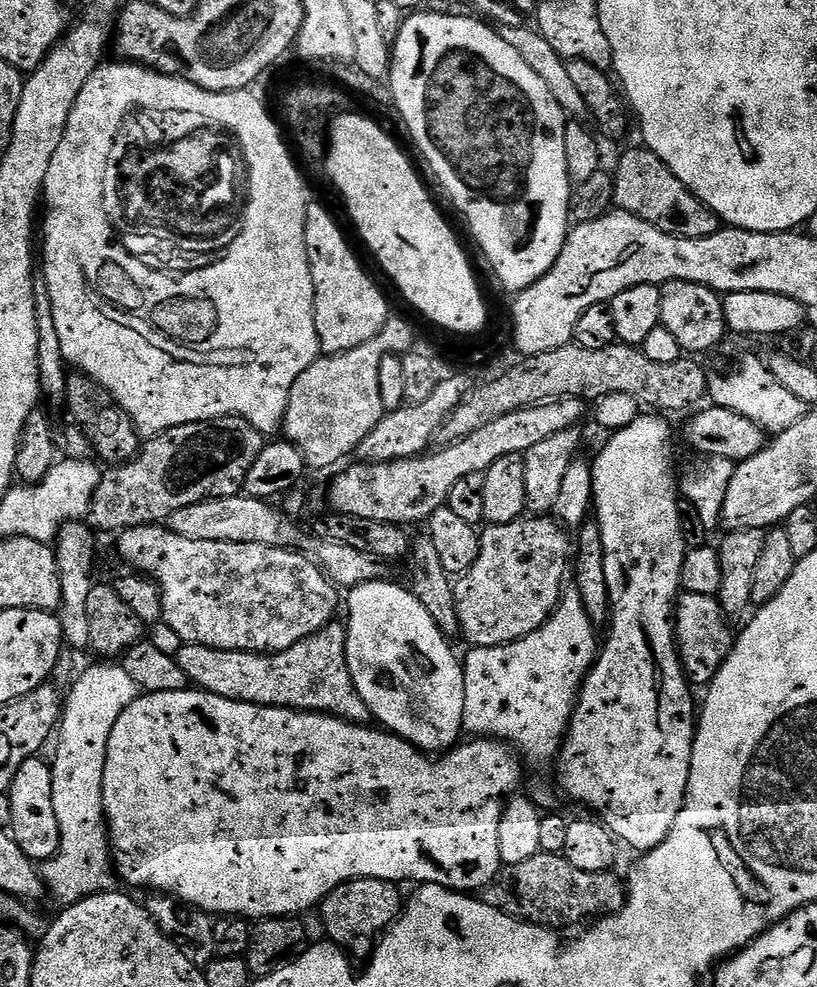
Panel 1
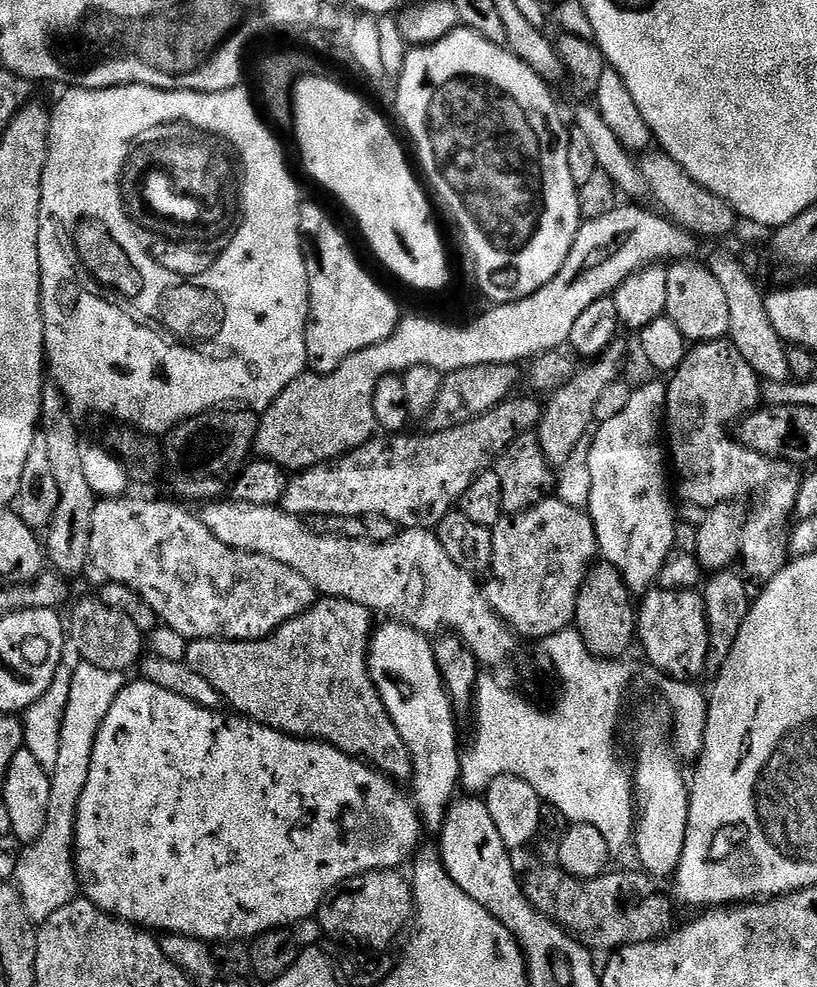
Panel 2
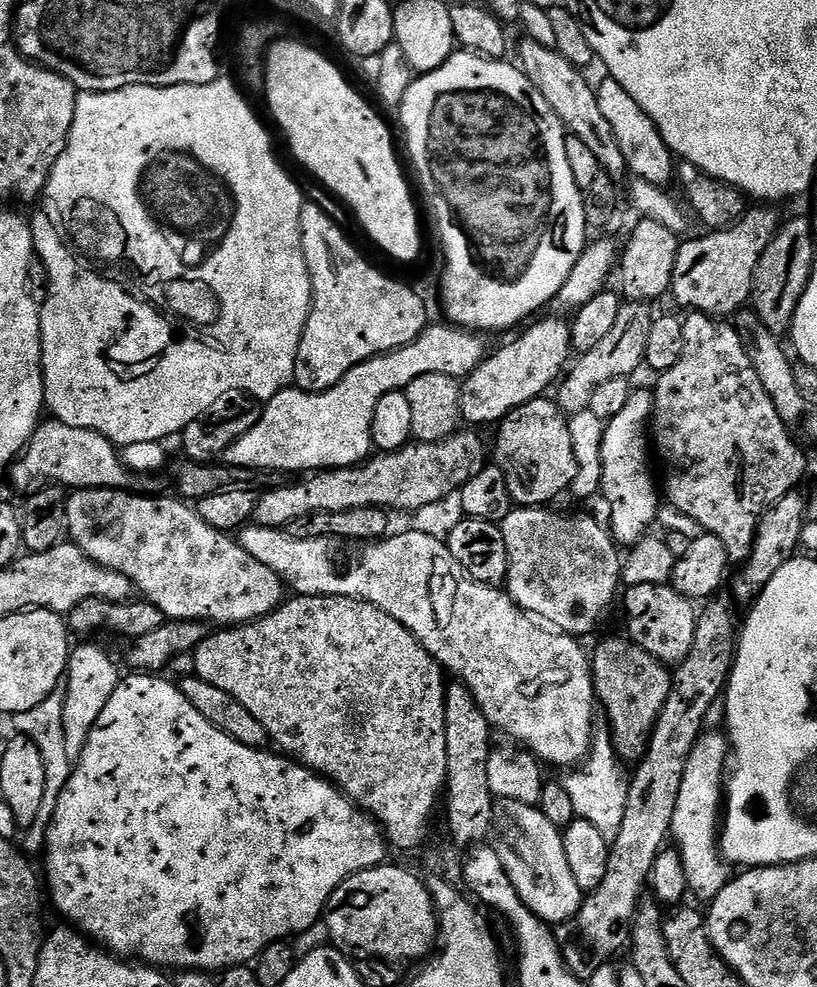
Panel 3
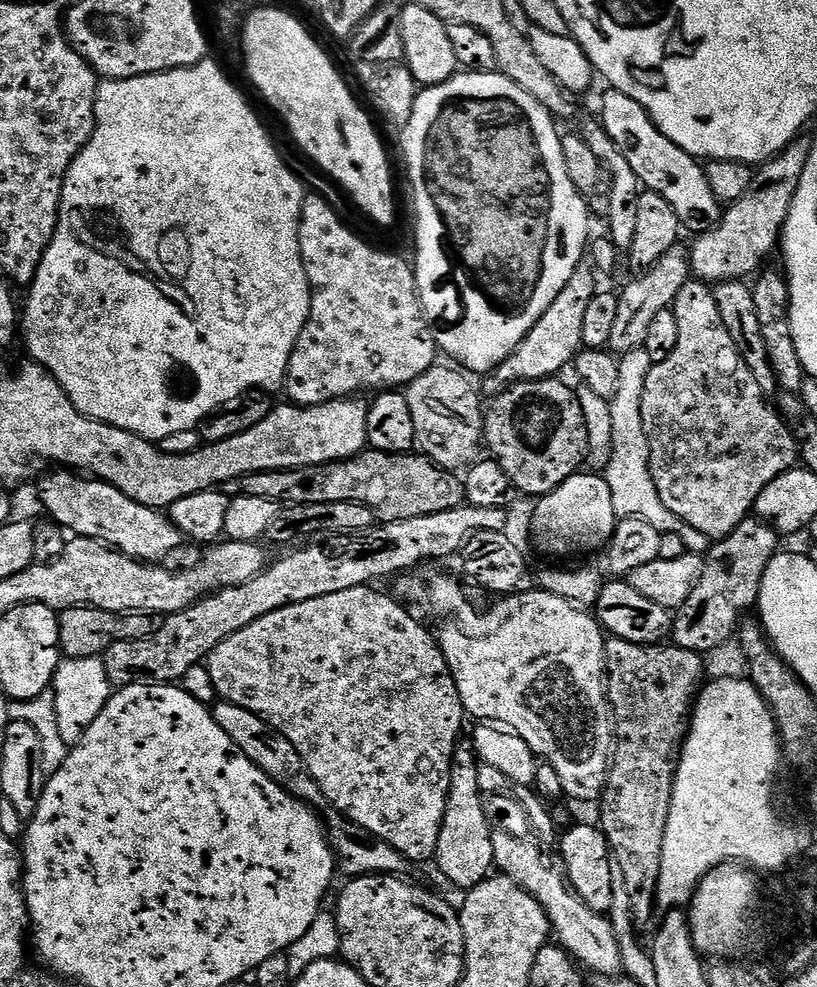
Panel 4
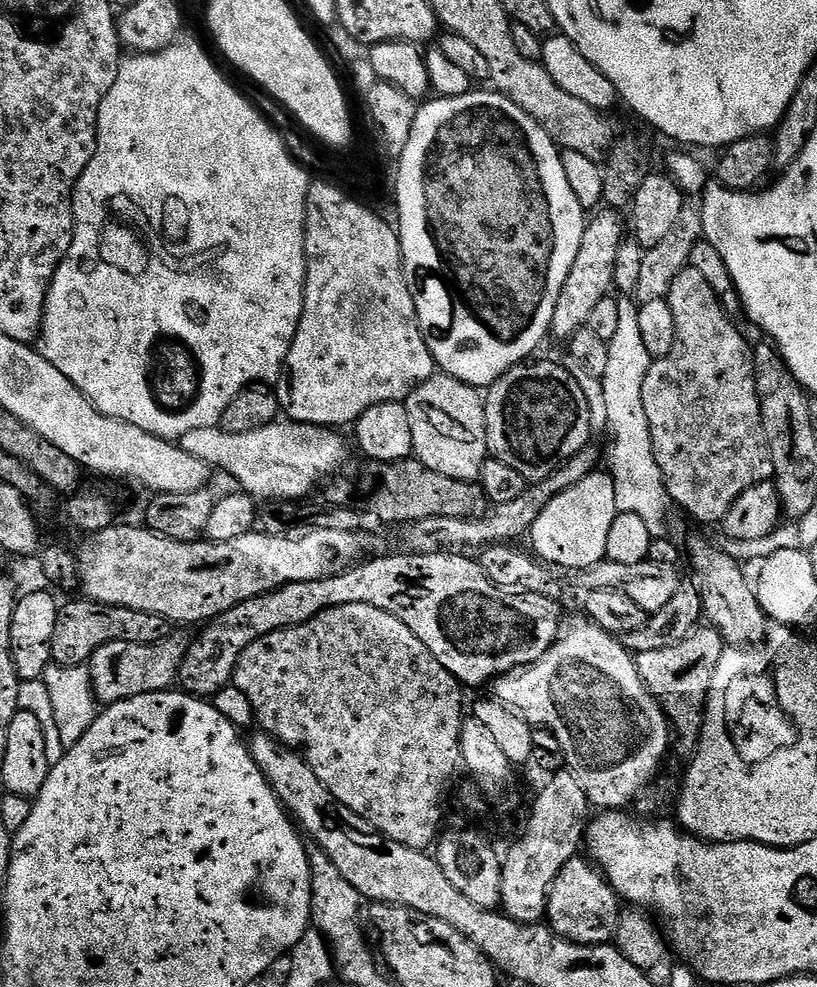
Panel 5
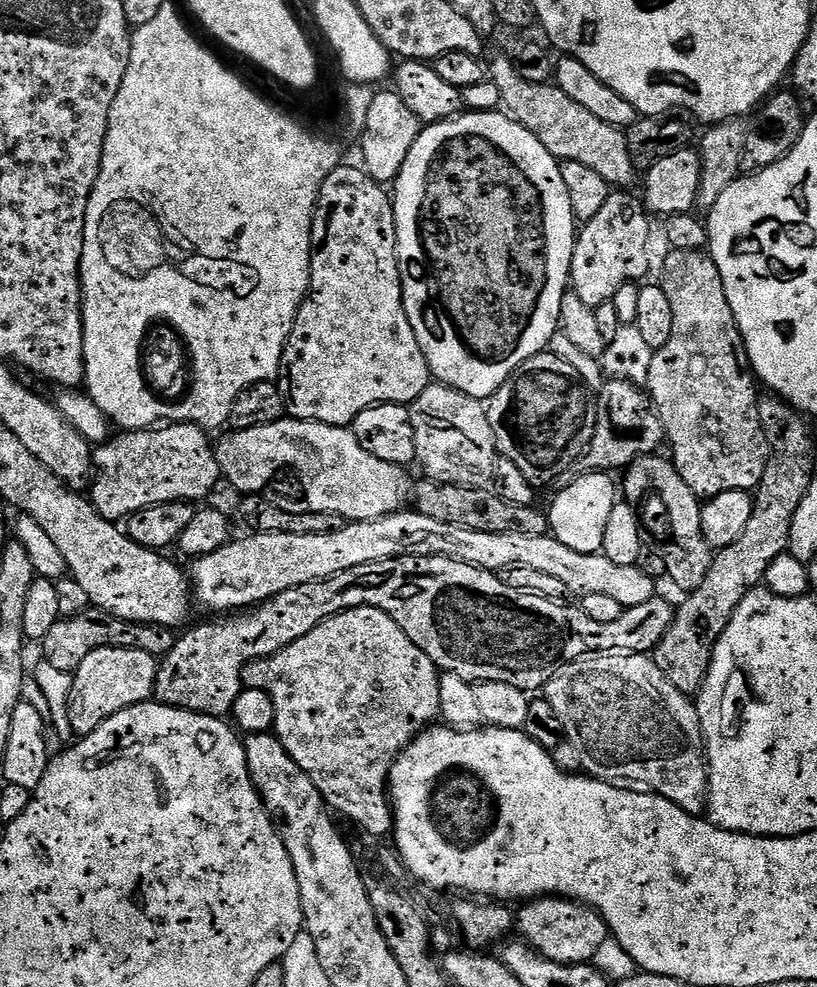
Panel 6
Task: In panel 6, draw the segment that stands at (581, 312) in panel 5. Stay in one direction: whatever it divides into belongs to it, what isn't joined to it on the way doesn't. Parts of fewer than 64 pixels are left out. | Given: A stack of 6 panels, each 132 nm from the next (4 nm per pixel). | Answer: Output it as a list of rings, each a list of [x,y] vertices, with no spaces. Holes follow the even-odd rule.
[[[628,190],[609,191],[602,210],[598,210],[594,218],[583,221],[579,229],[572,259],[570,288],[591,308],[596,309],[611,302],[623,284],[645,279],[648,247],[652,244],[652,224],[648,221],[650,213],[643,199],[630,193]]]

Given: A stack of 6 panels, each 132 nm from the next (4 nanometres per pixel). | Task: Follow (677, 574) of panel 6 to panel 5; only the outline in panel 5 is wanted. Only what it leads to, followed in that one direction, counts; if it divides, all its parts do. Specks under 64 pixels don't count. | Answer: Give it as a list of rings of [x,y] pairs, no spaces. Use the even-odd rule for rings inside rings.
[[[696,540],[690,546],[690,564],[696,574],[695,581],[703,600],[702,614],[705,621],[719,630],[729,647],[751,648],[760,643],[770,627],[767,616],[757,600],[751,581],[744,576],[743,565],[728,556],[715,543]]]

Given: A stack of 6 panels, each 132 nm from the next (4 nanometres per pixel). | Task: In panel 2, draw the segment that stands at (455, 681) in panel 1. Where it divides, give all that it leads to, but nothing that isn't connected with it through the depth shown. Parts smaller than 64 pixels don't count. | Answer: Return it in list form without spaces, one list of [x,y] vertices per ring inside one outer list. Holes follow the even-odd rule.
[[[384,622],[372,634],[372,643],[368,650],[368,672],[372,675],[374,686],[398,730],[402,734],[402,742],[406,742],[408,752],[412,756],[412,774],[410,777],[411,793],[414,795],[420,814],[421,825],[433,834],[439,833],[448,816],[448,809],[457,799],[460,784],[460,757],[462,743],[456,733],[458,717],[452,709],[452,700],[448,697],[448,686],[444,683],[444,675],[440,673],[438,662],[434,658],[432,640],[408,624]]]

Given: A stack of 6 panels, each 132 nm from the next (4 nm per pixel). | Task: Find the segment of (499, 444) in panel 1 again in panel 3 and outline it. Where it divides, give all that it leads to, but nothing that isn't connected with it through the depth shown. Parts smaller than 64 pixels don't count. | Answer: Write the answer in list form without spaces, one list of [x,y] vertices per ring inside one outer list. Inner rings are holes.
[[[457,430],[445,440],[438,440],[425,444],[423,442],[409,442],[405,448],[397,452],[381,452],[373,455],[362,464],[353,464],[351,468],[329,468],[313,472],[303,477],[304,484],[288,484],[285,488],[272,488],[269,492],[260,492],[256,501],[255,523],[267,528],[287,529],[294,518],[302,518],[306,514],[315,512],[341,512],[355,508],[383,508],[396,512],[416,512],[419,508],[428,508],[448,495],[455,493],[474,471],[472,456],[480,456],[484,452],[484,444],[475,436],[475,431]]]

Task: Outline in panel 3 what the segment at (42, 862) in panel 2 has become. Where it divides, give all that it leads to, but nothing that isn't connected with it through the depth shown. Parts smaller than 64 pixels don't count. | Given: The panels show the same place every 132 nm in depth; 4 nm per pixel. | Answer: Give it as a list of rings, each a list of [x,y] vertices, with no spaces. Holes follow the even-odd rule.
[[[80,642],[80,644],[71,649],[68,658],[68,670],[66,677],[68,685],[65,692],[65,709],[63,711],[63,729],[66,734],[67,753],[71,758],[80,755],[81,750],[86,746],[86,742],[90,738],[90,730],[94,730],[94,726],[98,722],[98,714],[102,714],[102,710],[106,710],[106,702],[110,702],[110,694],[114,694],[114,690],[119,686],[122,679],[122,672],[116,669],[116,664],[99,648],[98,645],[92,644],[96,642]]]

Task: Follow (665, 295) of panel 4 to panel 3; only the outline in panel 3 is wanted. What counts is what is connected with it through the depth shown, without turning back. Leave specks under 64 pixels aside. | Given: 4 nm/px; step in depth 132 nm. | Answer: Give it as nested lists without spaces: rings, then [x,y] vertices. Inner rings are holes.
[[[644,302],[621,303],[618,319],[614,321],[610,334],[600,345],[594,346],[594,350],[579,353],[577,360],[580,361],[576,365],[573,363],[567,369],[563,379],[559,381],[558,387],[555,389],[557,392],[554,392],[554,399],[561,410],[566,414],[585,411],[594,390],[602,382],[608,382],[610,378],[631,377],[632,372],[642,368],[646,354],[646,341],[650,339],[650,326],[654,319],[654,312],[648,308],[651,307]]]

